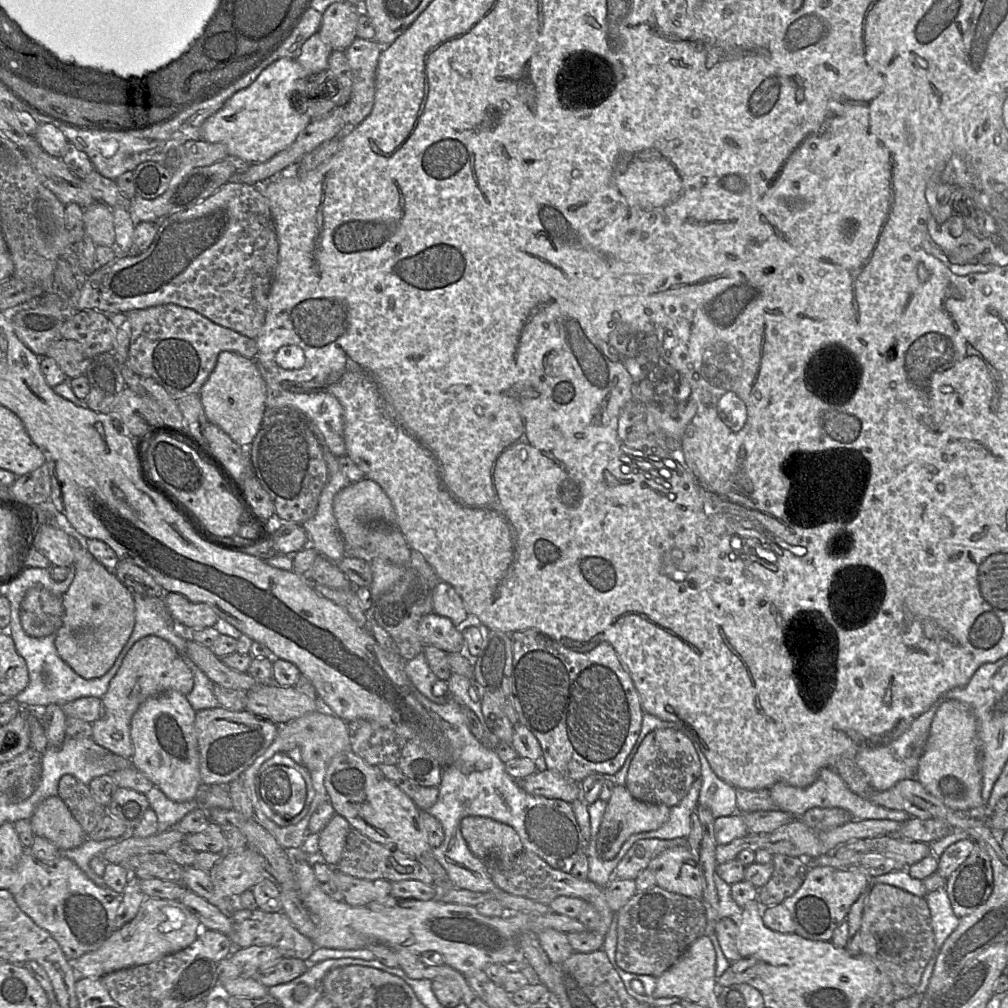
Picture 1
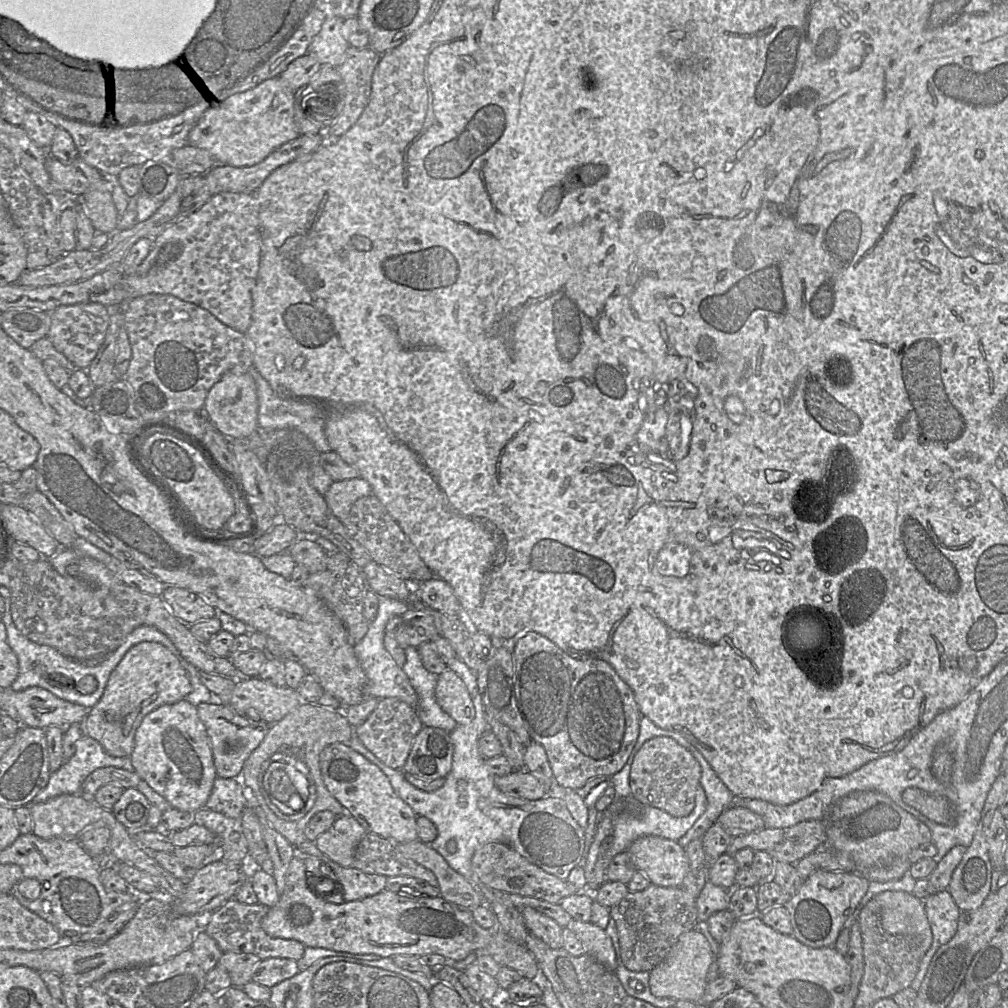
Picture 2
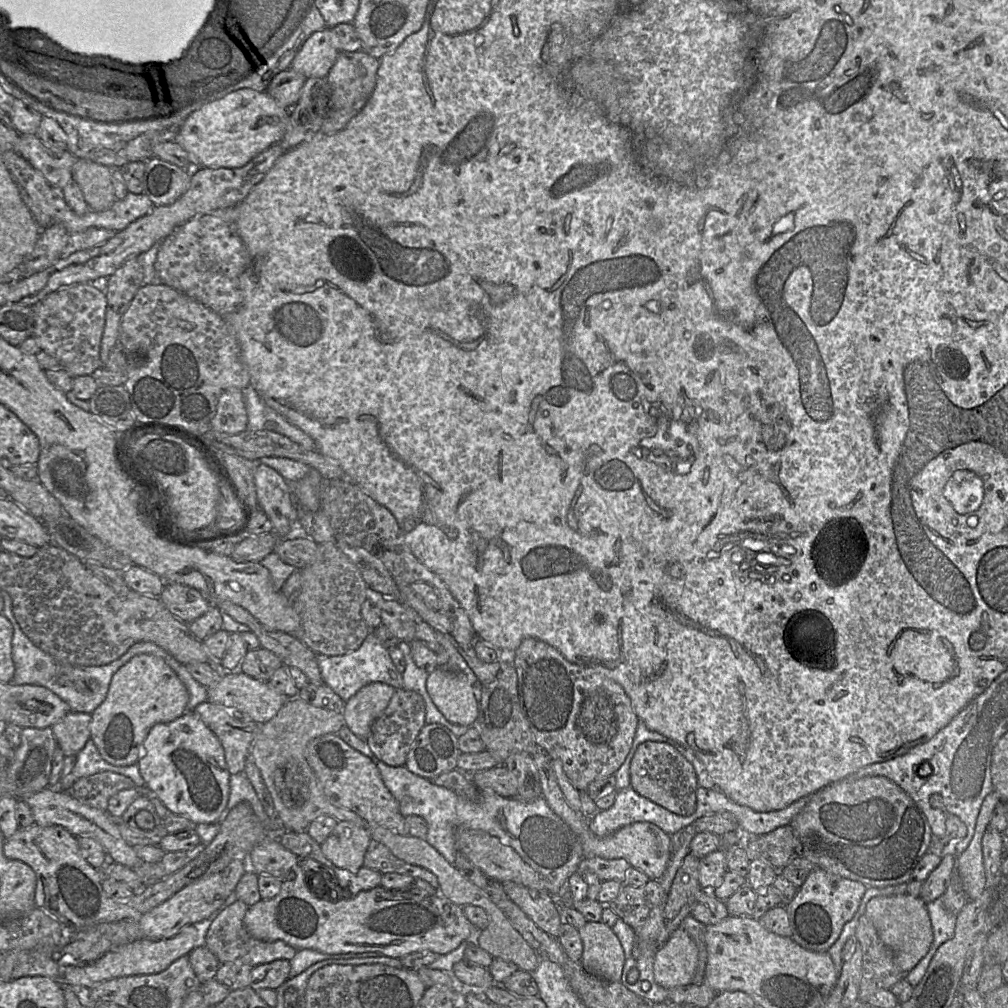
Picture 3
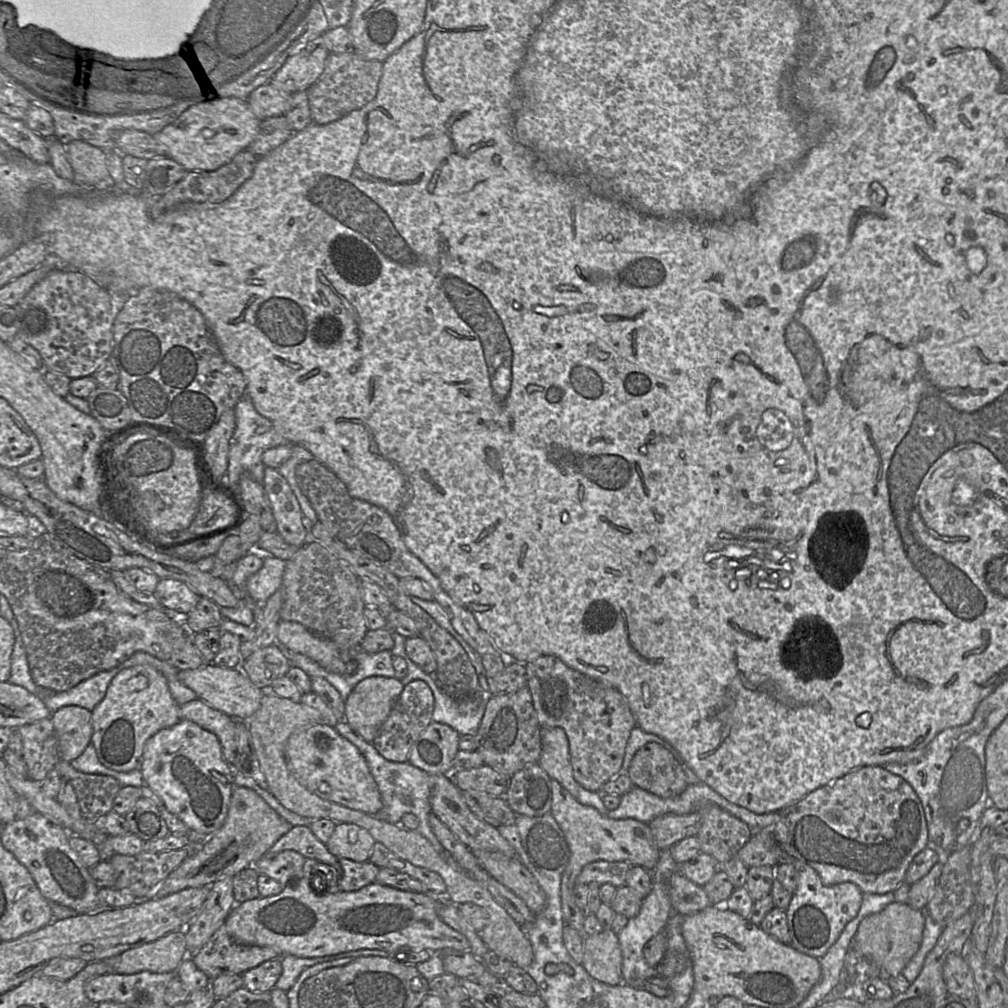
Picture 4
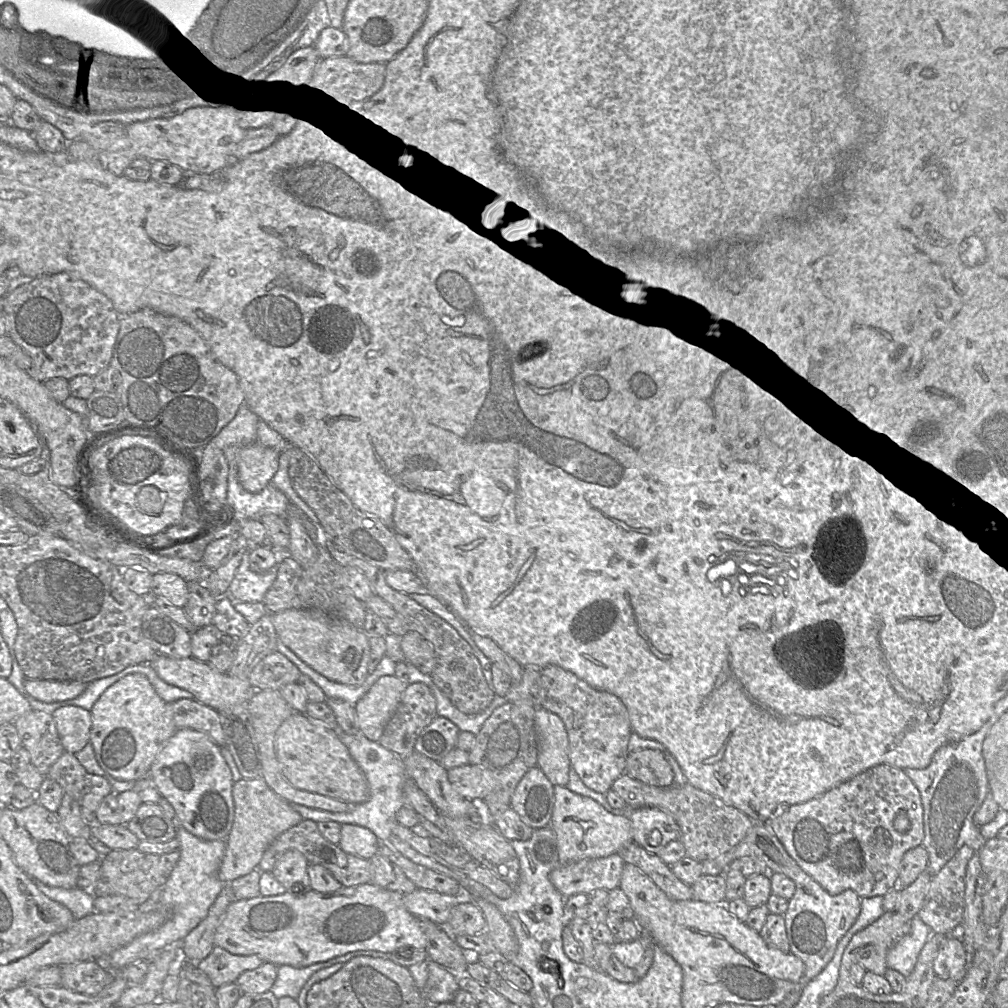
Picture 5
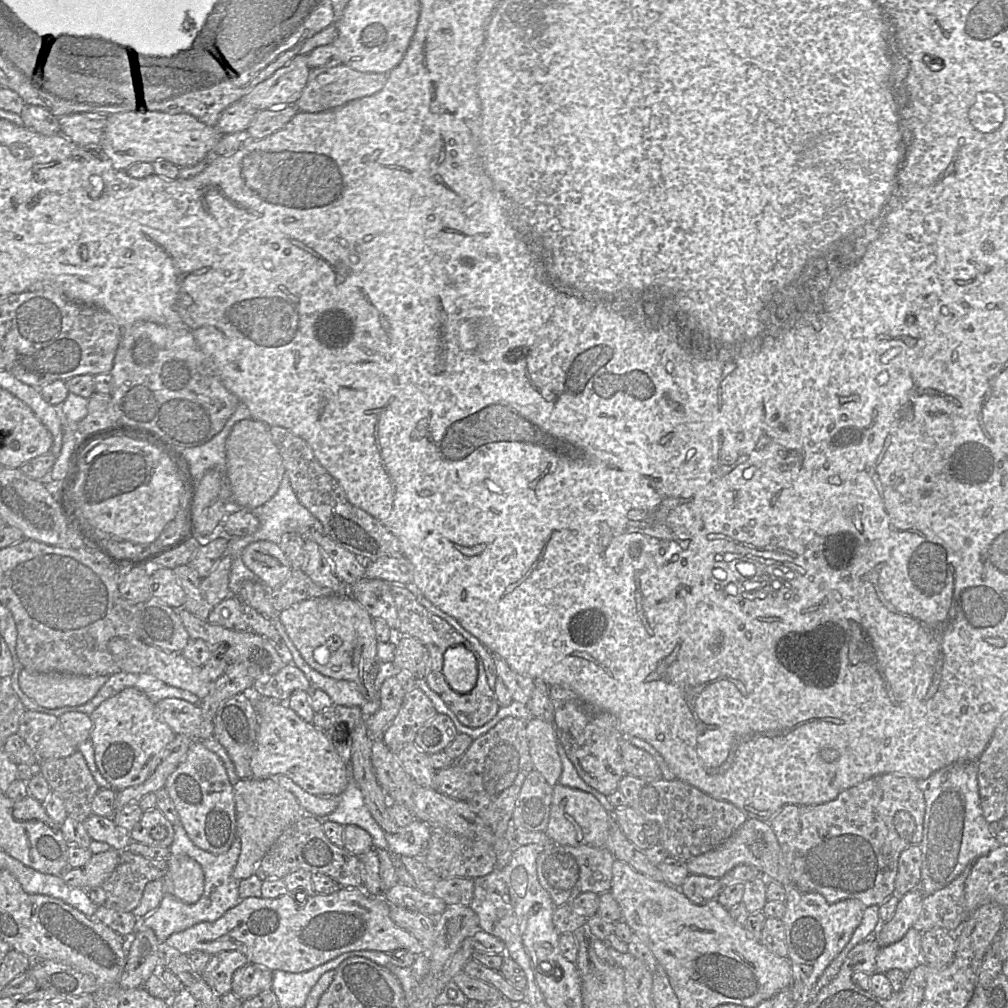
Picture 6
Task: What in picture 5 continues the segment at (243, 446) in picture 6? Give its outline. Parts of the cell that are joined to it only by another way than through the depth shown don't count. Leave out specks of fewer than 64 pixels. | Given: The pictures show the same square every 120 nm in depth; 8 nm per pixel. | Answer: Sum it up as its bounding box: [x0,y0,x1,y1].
[238,442,280,493]

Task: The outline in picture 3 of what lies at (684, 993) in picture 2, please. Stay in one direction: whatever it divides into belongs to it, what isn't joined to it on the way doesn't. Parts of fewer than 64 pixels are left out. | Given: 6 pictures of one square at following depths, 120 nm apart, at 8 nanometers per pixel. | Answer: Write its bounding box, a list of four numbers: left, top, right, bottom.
[655,926,697,990]

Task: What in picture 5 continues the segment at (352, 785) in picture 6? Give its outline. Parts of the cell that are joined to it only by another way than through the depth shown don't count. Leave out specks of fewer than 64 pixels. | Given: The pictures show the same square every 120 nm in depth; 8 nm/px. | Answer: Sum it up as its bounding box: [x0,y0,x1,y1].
[290,728,408,843]

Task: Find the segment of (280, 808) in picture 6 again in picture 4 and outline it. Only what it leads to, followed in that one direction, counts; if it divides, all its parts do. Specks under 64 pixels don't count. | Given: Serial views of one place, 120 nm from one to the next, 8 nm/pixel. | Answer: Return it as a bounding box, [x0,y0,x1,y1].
[146,787,293,899]

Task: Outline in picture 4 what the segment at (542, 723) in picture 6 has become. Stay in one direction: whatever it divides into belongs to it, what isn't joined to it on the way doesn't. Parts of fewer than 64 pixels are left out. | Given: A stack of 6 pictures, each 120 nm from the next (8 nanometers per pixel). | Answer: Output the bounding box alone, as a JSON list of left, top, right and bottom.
[539,727,579,799]

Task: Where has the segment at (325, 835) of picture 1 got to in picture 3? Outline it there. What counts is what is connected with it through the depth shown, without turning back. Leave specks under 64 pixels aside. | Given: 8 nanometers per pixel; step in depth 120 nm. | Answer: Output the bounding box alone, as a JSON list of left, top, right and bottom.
[320,821,372,871]

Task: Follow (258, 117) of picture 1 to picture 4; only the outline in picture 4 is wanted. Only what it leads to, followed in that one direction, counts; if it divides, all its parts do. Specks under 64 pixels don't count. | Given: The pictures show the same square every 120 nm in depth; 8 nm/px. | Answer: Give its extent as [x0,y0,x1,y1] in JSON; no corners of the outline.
[153,97,260,171]

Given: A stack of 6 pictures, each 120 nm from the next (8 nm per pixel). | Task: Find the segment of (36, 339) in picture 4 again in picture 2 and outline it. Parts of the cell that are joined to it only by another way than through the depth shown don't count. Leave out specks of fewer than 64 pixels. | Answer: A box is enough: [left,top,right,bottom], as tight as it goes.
[46,303,109,371]

